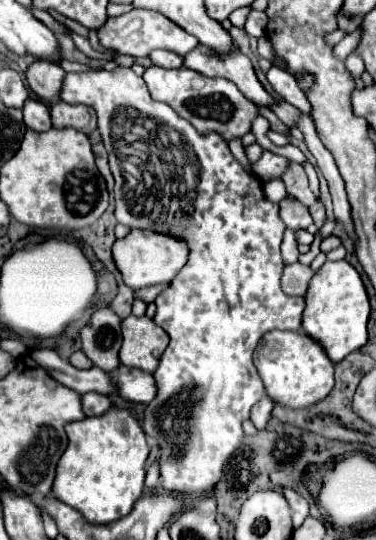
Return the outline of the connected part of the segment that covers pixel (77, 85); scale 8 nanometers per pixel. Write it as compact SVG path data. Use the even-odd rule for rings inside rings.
M118 67L114 71L68 73L60 99L66 103L84 103L98 115L98 129L116 179L114 215L118 223L188 241L188 263L154 301L158 307L154 321L170 335L170 345L154 371L158 393L144 411L142 427L148 435L158 437L162 487L170 493L208 493L222 479L226 461L242 445L242 421L250 417L250 407L266 395L252 363L260 337L270 329L302 329L304 299L290 297L280 289L284 271L280 243L286 225L278 215L278 205L264 197L262 181L234 159L228 143L216 133L198 133L186 119L178 117L172 107L154 101L144 79L132 69ZM182 181L198 181L196 191L182 195Z

